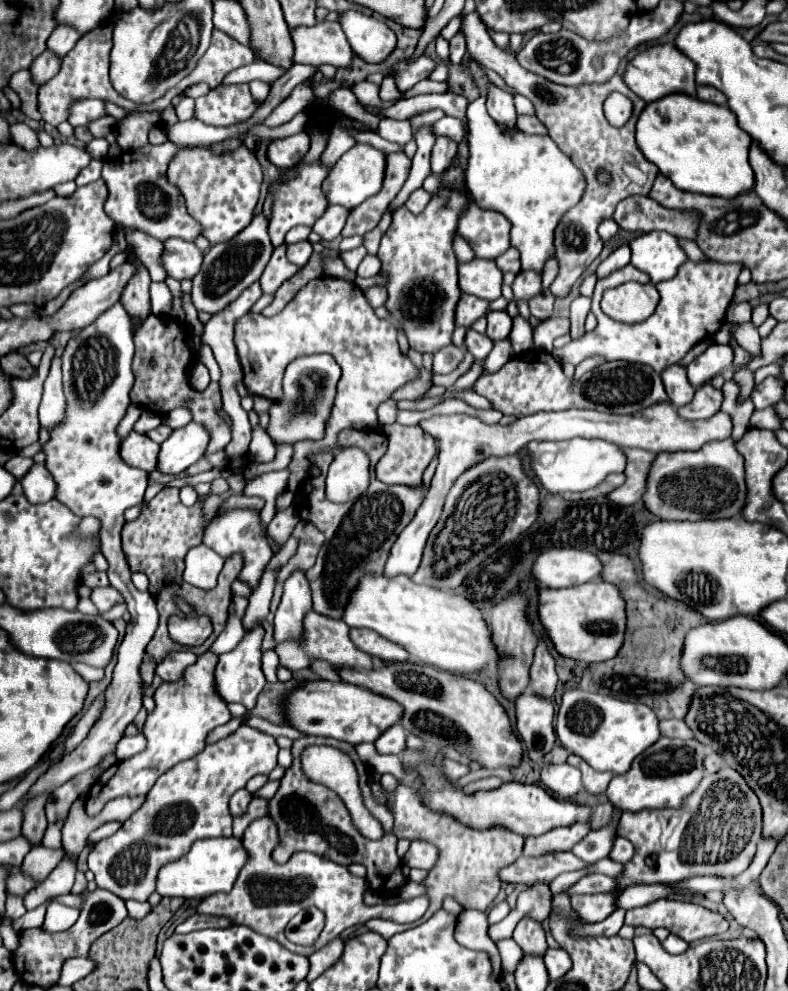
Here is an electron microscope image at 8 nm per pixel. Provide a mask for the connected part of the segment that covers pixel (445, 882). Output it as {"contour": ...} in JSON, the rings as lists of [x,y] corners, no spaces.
{"contour":[[[408,786],[396,788],[394,802],[396,802],[396,820],[392,834],[396,838],[406,838],[406,840],[418,840],[418,838],[430,840],[440,854],[440,860],[436,862],[436,866],[430,870],[426,878],[426,886],[428,886],[426,896],[430,898],[430,908],[422,920],[414,922],[411,926],[425,922],[436,910],[440,910],[442,900],[446,896],[454,896],[464,908],[476,908],[484,912],[500,890],[498,870],[514,864],[514,860],[522,856],[526,838],[522,838],[516,832],[508,832],[506,828],[474,830],[450,814],[430,810],[428,806],[424,806],[422,794]]]}

